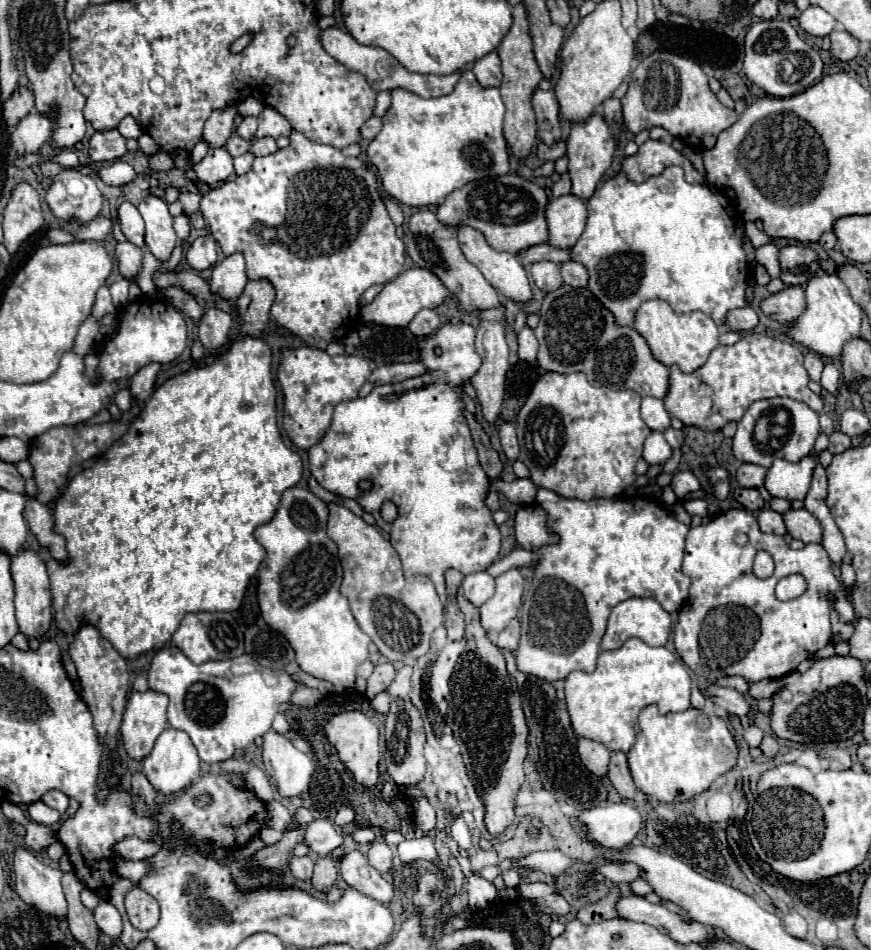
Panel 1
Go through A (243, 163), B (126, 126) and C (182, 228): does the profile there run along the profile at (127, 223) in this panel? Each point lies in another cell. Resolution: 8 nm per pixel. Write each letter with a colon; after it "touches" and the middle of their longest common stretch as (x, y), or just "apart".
A: apart
B: apart
C: apart

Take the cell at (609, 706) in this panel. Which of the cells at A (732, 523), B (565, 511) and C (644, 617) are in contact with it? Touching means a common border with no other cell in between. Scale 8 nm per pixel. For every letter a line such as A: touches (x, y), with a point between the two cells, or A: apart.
A: touches (682, 660)
B: touches (583, 670)
C: touches (637, 638)

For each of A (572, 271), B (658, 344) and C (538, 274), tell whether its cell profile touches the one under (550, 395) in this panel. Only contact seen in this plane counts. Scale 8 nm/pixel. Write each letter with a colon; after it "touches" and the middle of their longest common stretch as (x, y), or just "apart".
A: apart
B: apart
C: apart

